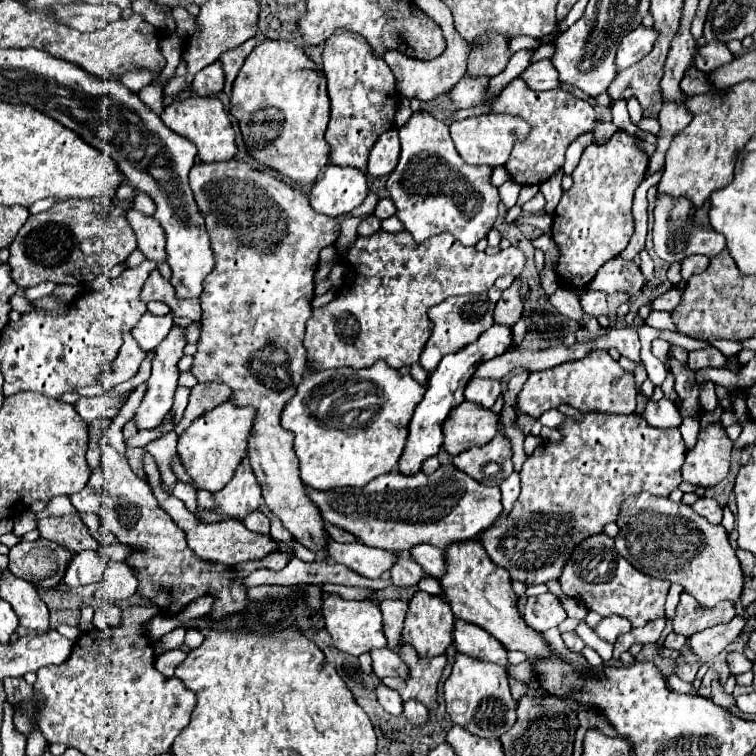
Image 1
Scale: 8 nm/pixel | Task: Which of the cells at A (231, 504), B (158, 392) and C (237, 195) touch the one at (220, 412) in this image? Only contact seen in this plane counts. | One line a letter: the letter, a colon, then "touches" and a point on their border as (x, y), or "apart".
A: touches (232, 476)
B: apart
C: touches (253, 423)

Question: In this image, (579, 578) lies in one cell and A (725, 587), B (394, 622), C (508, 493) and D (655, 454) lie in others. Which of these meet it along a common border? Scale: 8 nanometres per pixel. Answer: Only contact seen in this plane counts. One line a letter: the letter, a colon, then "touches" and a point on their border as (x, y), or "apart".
A: touches (635, 567)
B: apart
C: apart
D: touches (572, 552)

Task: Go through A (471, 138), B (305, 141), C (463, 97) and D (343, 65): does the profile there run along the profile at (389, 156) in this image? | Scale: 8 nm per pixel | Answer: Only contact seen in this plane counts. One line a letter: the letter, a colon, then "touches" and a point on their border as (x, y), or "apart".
A: apart
B: apart
C: apart
D: touches (373, 145)

